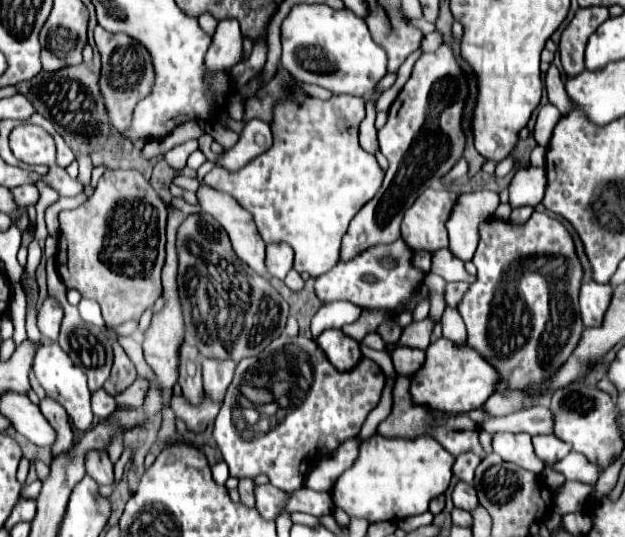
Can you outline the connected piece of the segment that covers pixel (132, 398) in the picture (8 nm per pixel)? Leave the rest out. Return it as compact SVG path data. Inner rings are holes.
M137 379L125 393L119 393L115 397L117 399L117 405L121 405L121 407L139 407L141 401L143 401L143 395L145 395L143 387L147 387L145 381Z

